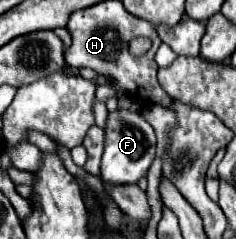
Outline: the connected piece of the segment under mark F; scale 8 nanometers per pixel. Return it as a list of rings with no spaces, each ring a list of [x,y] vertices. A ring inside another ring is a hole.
[[[116,110],[108,114],[108,128],[106,128],[106,148],[102,156],[102,180],[112,186],[124,184],[138,184],[140,178],[146,176],[152,160],[156,156],[156,136],[152,126],[136,112],[130,110]]]

